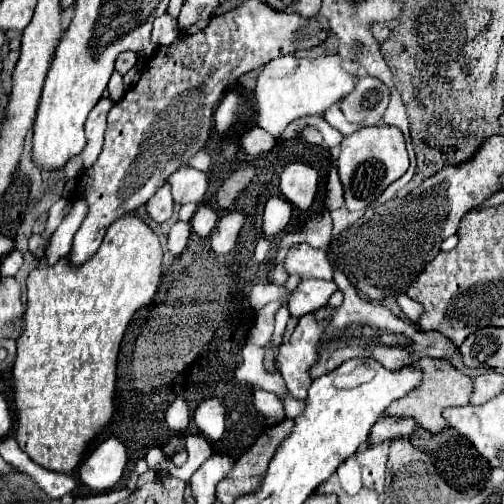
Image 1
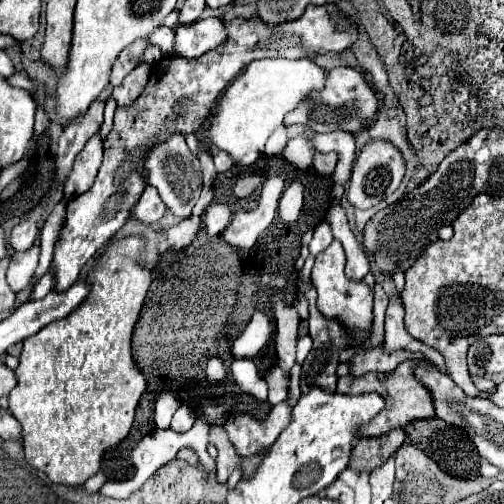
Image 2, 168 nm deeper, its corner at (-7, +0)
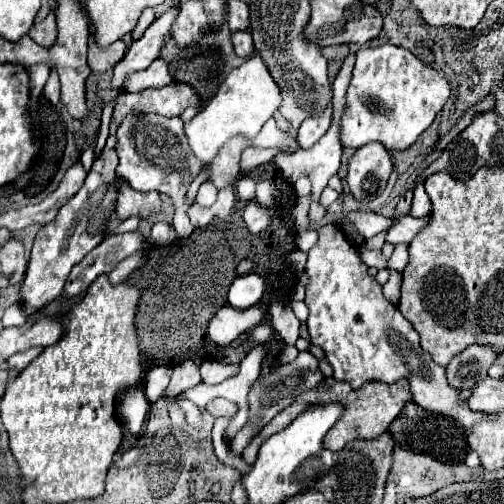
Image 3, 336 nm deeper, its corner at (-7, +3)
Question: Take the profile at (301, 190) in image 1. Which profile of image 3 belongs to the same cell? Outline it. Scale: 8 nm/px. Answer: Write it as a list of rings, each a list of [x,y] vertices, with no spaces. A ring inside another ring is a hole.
[[[331,104],[323,114],[319,114],[319,118],[307,118],[299,126],[299,144],[313,146],[327,132],[329,124],[331,124]]]

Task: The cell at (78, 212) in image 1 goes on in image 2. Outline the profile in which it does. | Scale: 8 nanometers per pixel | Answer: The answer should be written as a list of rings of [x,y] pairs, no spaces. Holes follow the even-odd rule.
[[[47,271],[47,275],[43,275],[43,277],[37,281],[31,299],[35,299],[35,301],[37,301],[37,299],[43,299],[51,289],[53,289],[53,273]]]

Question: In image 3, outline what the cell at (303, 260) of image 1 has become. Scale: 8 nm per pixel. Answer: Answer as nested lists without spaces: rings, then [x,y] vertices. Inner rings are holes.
[[[327,224],[319,228],[317,234],[319,242],[309,250],[305,268],[309,274],[305,296],[305,304],[309,306],[307,326],[311,342],[325,350],[327,362],[335,370],[333,378],[345,380],[355,388],[369,380],[391,384],[399,378],[407,378],[415,396],[413,400],[419,406],[455,418],[469,432],[481,420],[495,420],[493,414],[473,412],[467,404],[467,398],[461,398],[461,392],[449,384],[445,368],[437,366],[433,358],[423,352],[419,334],[403,318],[397,306],[383,298],[381,286],[373,276],[367,274],[367,266],[359,260],[355,246],[345,240],[343,230],[337,224]]]

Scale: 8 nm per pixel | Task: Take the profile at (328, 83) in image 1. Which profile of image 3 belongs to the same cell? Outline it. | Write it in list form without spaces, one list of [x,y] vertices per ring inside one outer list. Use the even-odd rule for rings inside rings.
[[[253,54],[245,64],[235,68],[225,76],[225,82],[219,84],[217,92],[211,100],[201,108],[201,112],[185,124],[185,134],[189,138],[189,146],[201,162],[211,162],[219,150],[233,138],[253,140],[263,124],[279,110],[281,106],[281,90],[275,78],[271,76],[267,64],[259,54]]]

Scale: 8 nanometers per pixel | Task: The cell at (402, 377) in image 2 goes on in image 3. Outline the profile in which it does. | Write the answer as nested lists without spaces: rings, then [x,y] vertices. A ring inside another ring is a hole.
[[[325,378],[323,380],[323,386],[317,386],[315,390],[307,390],[303,394],[299,394],[295,398],[295,402],[287,408],[287,410],[281,410],[261,432],[261,436],[253,438],[251,444],[245,448],[243,452],[243,460],[247,464],[251,464],[255,460],[255,454],[259,450],[259,446],[263,444],[263,438],[269,438],[271,434],[283,430],[291,418],[295,418],[295,414],[299,414],[299,410],[303,410],[303,406],[307,406],[309,402],[343,402],[347,406],[347,414],[343,414],[343,418],[339,418],[339,422],[331,428],[331,434],[327,434],[327,448],[329,450],[341,450],[347,442],[351,442],[353,438],[361,438],[361,440],[373,440],[377,438],[379,434],[387,432],[391,422],[399,416],[401,408],[413,400],[413,394],[409,390],[409,382],[405,378],[393,382],[393,384],[385,384],[385,382],[365,382],[359,390],[353,390],[347,382],[339,382],[335,378]]]

